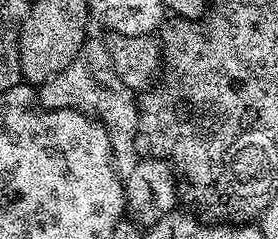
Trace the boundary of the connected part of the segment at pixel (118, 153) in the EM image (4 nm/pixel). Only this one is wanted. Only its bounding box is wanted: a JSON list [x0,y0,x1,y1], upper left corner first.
[36,40,139,179]

